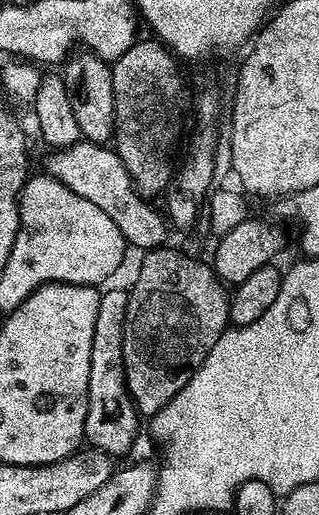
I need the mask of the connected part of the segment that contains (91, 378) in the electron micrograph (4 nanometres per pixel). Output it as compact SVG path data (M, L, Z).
M125 289L105 291L100 300L100 312L96 312L96 328L92 328L92 364L88 368L88 416L85 441L93 449L119 456L134 446L138 434L140 415L126 387L126 369L122 345L124 344L124 320L128 312L129 293Z

